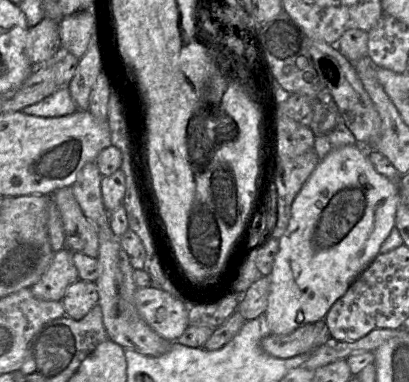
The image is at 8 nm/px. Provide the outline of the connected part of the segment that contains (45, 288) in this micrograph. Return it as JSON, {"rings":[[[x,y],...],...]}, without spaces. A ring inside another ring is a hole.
{"rings":[[[64,247],[54,253],[47,271],[31,287],[35,297],[46,301],[61,301],[63,299],[68,288],[79,280],[78,272],[73,262],[73,252]]]}

